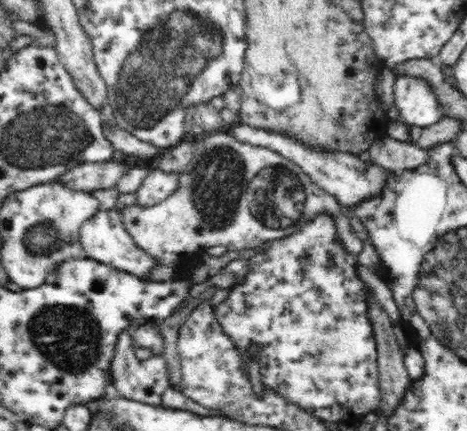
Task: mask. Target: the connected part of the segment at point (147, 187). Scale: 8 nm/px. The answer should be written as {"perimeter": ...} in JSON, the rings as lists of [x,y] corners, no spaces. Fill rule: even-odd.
{"perimeter":[[[153,169],[148,178],[135,192],[135,205],[149,208],[149,205],[159,204],[170,198],[177,191],[180,174],[168,174],[161,170]]]}

